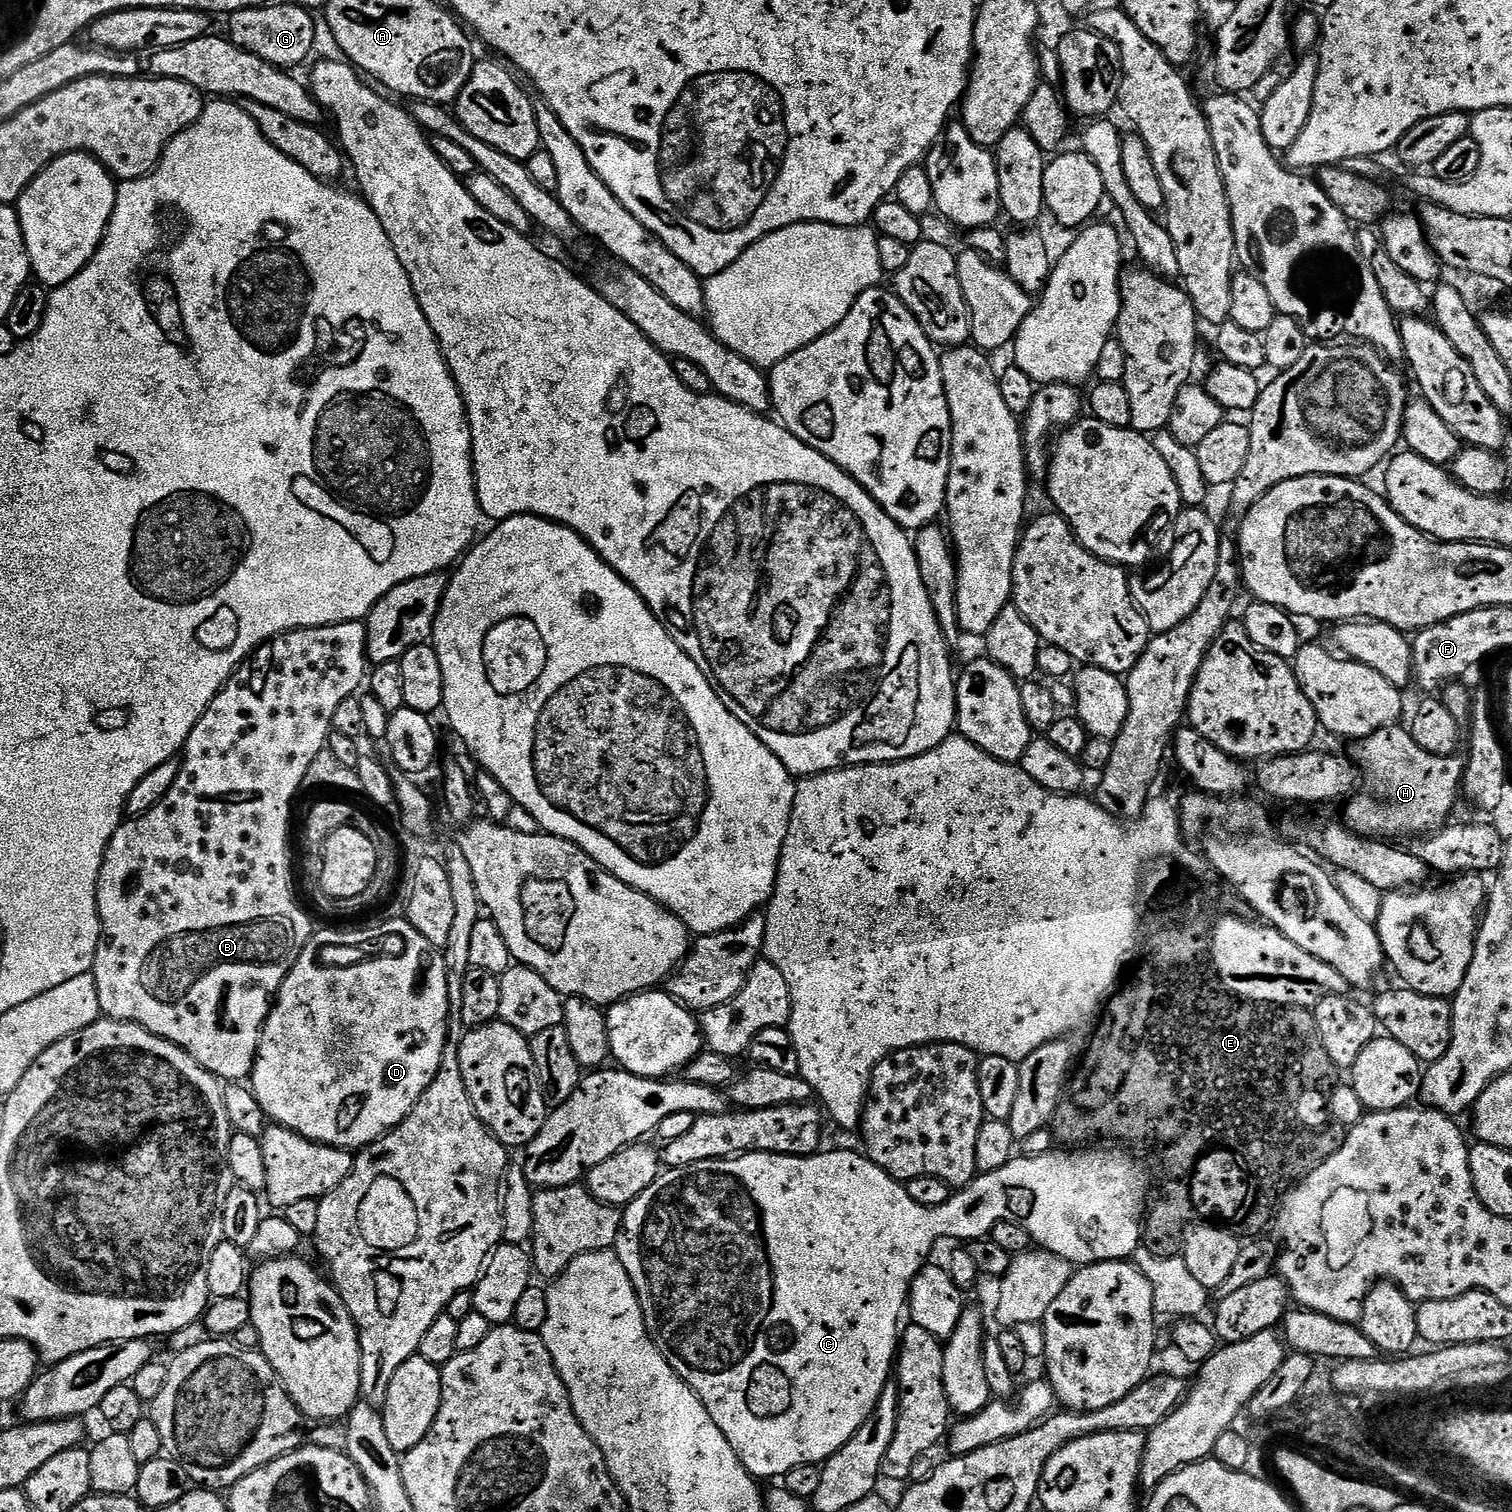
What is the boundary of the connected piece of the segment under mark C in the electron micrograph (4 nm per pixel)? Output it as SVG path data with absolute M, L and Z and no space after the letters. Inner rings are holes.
M1092 1146L1087 1150L1060 1150L1064 1152L1053 1150L1041 1156L1014 1158L1010 1163L998 1170L979 1173L975 1180L969 1182L964 1188L959 1189L945 1204L938 1206L935 1210L930 1206L918 1206L918 1202L914 1202L914 1198L910 1198L907 1187L901 1181L895 1180L886 1170L882 1170L882 1166L878 1166L875 1162L869 1160L867 1155L861 1154L859 1151L856 1153L827 1152L827 1150L821 1150L815 1156L783 1156L777 1152L746 1152L742 1156L734 1156L727 1160L707 1160L706 1162L698 1162L697 1164L687 1164L684 1168L669 1168L661 1171L655 1182L641 1196L636 1197L631 1204L623 1209L620 1239L616 1241L614 1251L620 1257L622 1266L626 1266L626 1274L630 1274L630 1282L638 1294L638 1302L642 1306L642 1314L644 1315L646 1330L650 1334L650 1338L656 1343L658 1350L666 1358L666 1362L670 1362L673 1370L692 1387L694 1394L698 1394L702 1406L706 1406L710 1418L714 1418L714 1426L718 1426L718 1430L722 1430L722 1434L726 1434L726 1442L730 1442L730 1446L734 1450L734 1454L738 1454L742 1466L746 1466L748 1473L757 1478L763 1478L763 1476L782 1478L790 1470L794 1470L803 1464L823 1465L825 1460L829 1460L838 1450L842 1450L842 1446L846 1446L846 1442L850 1442L850 1438L854 1438L854 1434L862 1426L862 1422L866 1422L868 1415L875 1410L876 1403L880 1401L882 1390L890 1383L890 1377L894 1372L894 1361L898 1355L898 1337L902 1331L900 1315L903 1317L906 1312L908 1287L912 1285L916 1275L921 1272L926 1261L931 1257L928 1255L931 1254L932 1247L939 1242L939 1236L944 1240L964 1240L963 1242L971 1242L985 1239L998 1222L1018 1222L1018 1226L1022 1226L1026 1230L1026 1234L1032 1236L1033 1245L1039 1246L1045 1252L1052 1252L1056 1256L1066 1258L1074 1266L1104 1264L1107 1260L1127 1261L1132 1253L1141 1247L1142 1225L1146 1219L1146 1205L1150 1200L1150 1192L1148 1196L1148 1182L1144 1174L1144 1168L1142 1165L1136 1164L1134 1157L1127 1156L1124 1153L1127 1151L1103 1152L1100 1148L1103 1147Z

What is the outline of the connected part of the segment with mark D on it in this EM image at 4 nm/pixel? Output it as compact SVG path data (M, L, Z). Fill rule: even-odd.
M407 919L388 920L381 928L364 928L361 932L335 932L328 928L325 932L313 931L308 945L302 950L298 962L282 982L280 991L272 1005L272 1013L264 1023L264 1033L260 1036L260 1048L256 1051L256 1064L252 1067L250 1087L258 1098L262 1110L269 1121L281 1128L289 1128L308 1140L317 1140L320 1144L329 1144L331 1148L359 1150L367 1148L375 1140L381 1140L392 1128L398 1127L414 1110L422 1094L434 1082L444 1057L444 1047L448 1041L448 975L443 955L408 924ZM360 948L388 948L379 956L372 952L369 956L360 956Z

